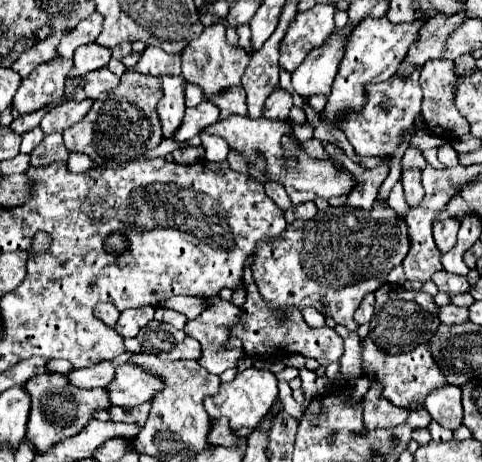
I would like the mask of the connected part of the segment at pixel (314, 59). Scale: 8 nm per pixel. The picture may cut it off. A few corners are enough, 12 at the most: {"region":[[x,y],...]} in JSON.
{"region":[[351,25],[333,31],[293,71],[301,97],[329,95]]}

